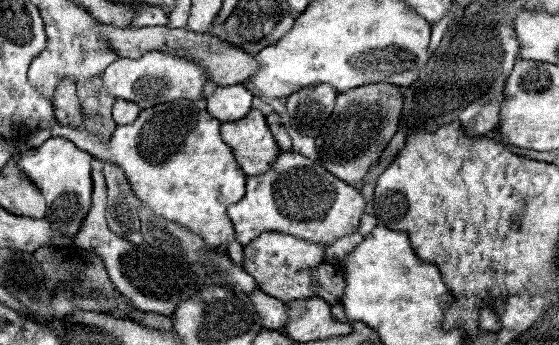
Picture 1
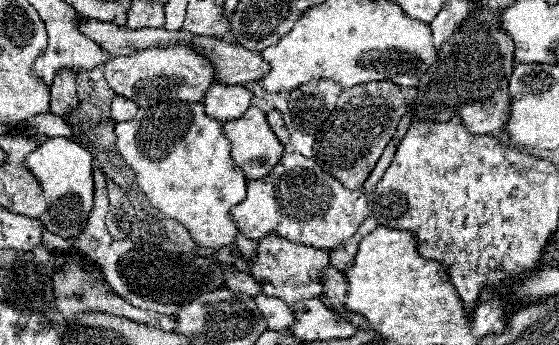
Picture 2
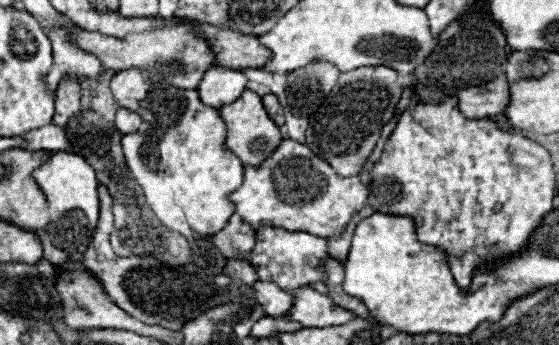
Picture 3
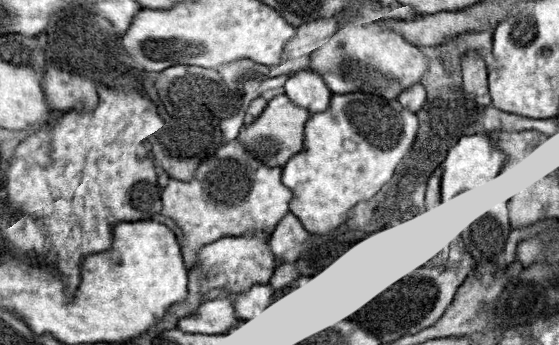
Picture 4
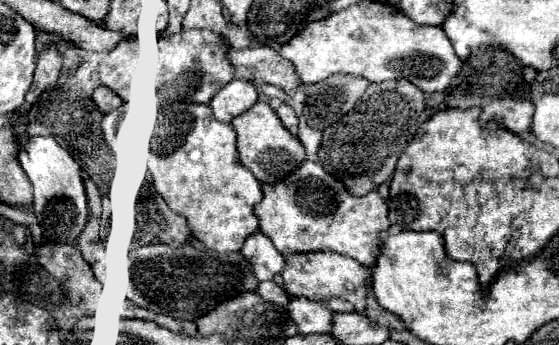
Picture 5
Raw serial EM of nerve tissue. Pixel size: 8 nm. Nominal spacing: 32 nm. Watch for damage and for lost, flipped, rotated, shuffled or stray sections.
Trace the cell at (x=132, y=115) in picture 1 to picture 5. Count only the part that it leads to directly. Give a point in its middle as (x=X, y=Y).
(x=108, y=101)

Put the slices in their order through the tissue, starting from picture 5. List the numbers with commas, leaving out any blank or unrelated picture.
5, 4, 3, 2, 1

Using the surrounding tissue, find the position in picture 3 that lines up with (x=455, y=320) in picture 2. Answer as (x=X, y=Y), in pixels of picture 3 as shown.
(x=451, y=306)

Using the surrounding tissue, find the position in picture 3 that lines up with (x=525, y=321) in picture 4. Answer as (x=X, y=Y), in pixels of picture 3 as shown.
(x=33, y=315)

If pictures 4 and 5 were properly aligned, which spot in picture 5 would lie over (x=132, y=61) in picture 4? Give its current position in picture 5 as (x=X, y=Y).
(x=447, y=82)

